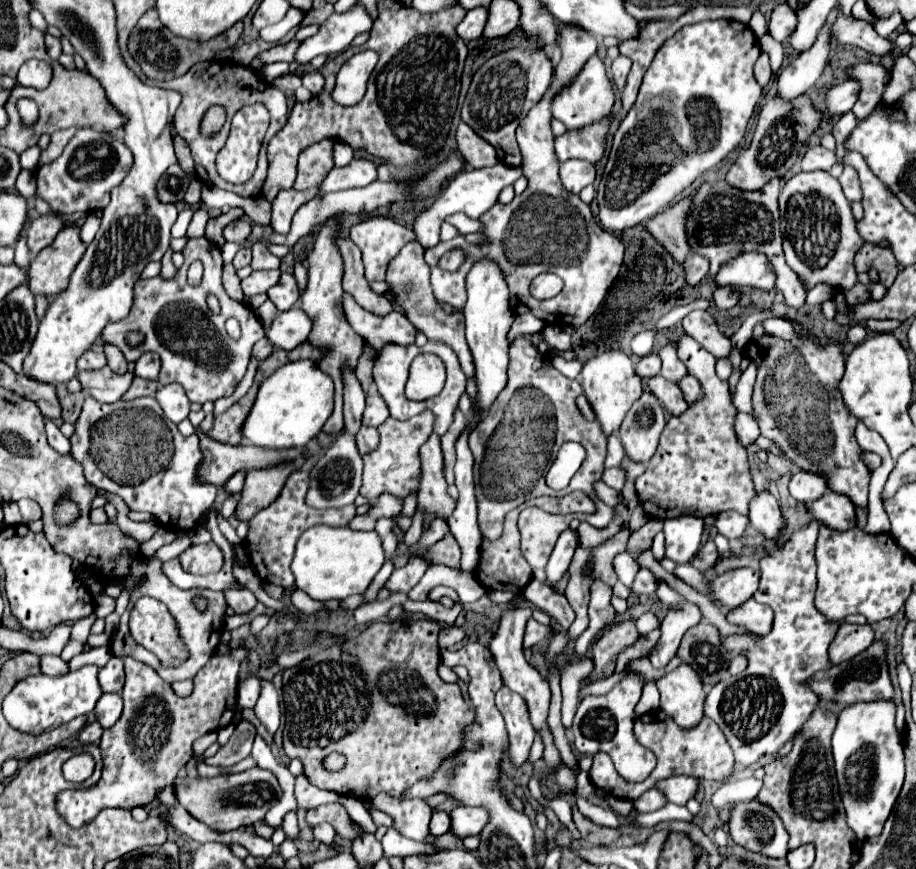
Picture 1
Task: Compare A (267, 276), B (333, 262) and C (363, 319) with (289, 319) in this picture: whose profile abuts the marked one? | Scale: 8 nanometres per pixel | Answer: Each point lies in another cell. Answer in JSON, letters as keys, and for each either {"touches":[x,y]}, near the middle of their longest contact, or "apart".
{"A":"apart","B":{"touches":[308,318]},"C":"apart"}

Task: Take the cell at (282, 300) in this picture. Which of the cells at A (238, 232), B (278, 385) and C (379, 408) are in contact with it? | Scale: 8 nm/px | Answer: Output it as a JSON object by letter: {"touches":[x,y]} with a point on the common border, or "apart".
{"A":"apart","B":"apart","C":"apart"}

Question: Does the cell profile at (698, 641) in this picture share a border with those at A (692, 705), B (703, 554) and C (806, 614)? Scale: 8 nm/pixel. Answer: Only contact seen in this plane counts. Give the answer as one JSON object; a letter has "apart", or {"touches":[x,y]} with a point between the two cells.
{"A":{"touches":[693,670]},"B":"apart","C":{"touches":[725,647]}}

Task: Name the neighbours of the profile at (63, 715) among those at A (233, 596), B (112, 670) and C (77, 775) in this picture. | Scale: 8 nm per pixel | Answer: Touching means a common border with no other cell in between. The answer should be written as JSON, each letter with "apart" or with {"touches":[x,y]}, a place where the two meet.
{"A":"apart","B":{"touches":[98,681]},"C":"apart"}

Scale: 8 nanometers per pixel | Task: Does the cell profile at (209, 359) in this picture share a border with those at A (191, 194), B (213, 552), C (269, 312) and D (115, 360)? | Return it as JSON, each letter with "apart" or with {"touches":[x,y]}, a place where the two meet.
{"A":"apart","B":"apart","C":{"touches":[260,319]},"D":{"touches":[120,350]}}

